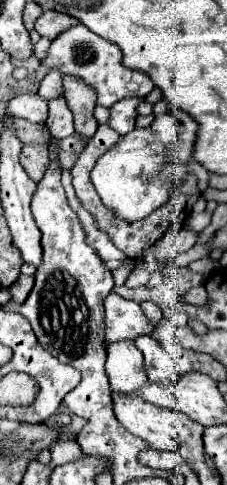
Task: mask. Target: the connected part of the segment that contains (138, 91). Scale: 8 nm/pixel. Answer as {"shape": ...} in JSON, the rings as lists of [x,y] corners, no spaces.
{"shape":[[[78,23],[72,29],[66,29],[52,41],[46,61],[40,65],[40,69],[32,77],[36,81],[40,81],[50,67],[60,67],[60,71],[64,75],[82,77],[90,87],[96,89],[98,105],[102,105],[102,107],[112,107],[116,101],[120,101],[124,97],[146,97],[154,89],[154,83],[146,73],[140,73],[136,69],[128,69],[122,65],[122,53],[114,43],[92,33],[82,23]]]}

